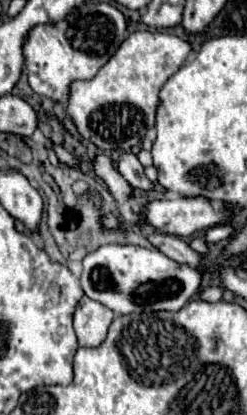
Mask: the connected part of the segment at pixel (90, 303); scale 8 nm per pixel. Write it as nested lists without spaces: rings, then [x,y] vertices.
[[[87,295],[79,301],[75,309],[75,333],[79,339],[79,345],[83,347],[95,347],[101,345],[101,341],[107,337],[107,329],[113,321],[113,311],[105,305],[89,299]]]

